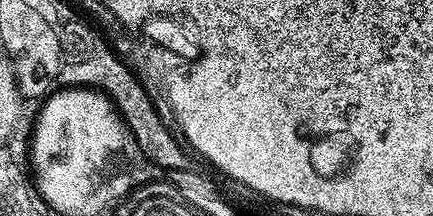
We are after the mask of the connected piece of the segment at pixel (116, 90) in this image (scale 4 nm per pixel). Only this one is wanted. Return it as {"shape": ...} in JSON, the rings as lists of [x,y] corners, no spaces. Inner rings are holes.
{"shape":[[[81,20],[76,21],[74,25],[75,34],[59,34],[61,50],[67,50],[67,55],[63,58],[59,69],[59,78],[67,78],[63,86],[90,88],[107,95],[125,120],[129,131],[133,132],[137,144],[141,147],[141,152],[145,152],[145,156],[149,156],[149,160],[154,166],[161,167],[165,172],[188,169],[192,165],[192,155],[188,153],[184,143],[178,137],[175,139],[171,135],[170,128],[172,129],[172,127],[165,121],[157,102],[147,94],[138,73],[112,50],[110,42],[94,25],[86,26]]]}

